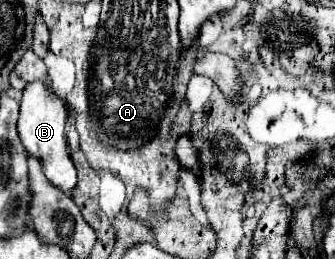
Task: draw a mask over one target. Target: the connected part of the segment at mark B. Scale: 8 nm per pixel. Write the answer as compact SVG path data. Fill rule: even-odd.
M33 81L25 85L23 97L21 97L21 115L17 123L23 147L27 149L27 153L35 155L41 161L43 173L53 185L57 185L65 193L71 193L73 187L77 185L77 171L69 155L69 145L65 137L65 121L67 121L65 101L53 93L51 85L45 85L43 81Z

